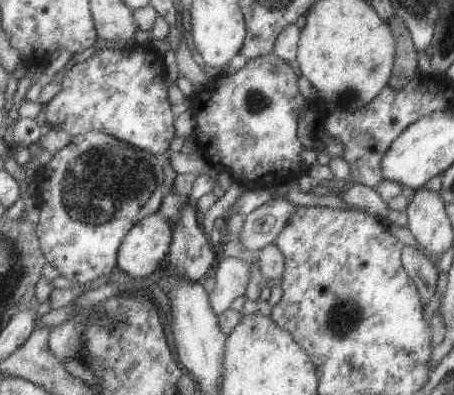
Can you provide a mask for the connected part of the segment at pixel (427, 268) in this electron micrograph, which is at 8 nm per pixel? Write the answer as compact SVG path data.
M412 246L401 248L400 260L405 273L417 288L421 303L425 305L436 294L438 269Z

